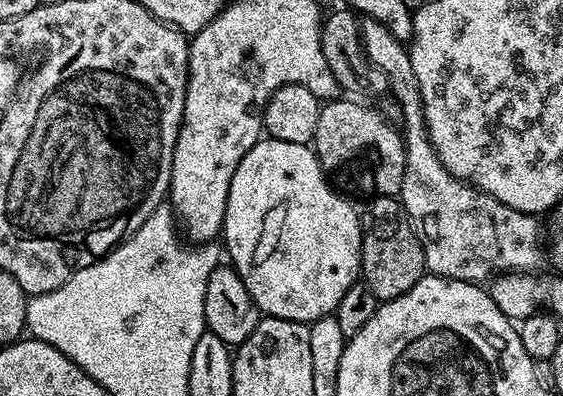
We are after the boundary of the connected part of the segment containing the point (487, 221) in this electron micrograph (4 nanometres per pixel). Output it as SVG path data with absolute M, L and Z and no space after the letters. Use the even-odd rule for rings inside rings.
M364 17L361 25L363 49L367 51L367 59L377 68L381 68L381 72L387 74L387 89L390 97L395 97L399 104L399 112L403 116L401 133L404 137L405 172L397 197L402 202L415 229L415 235L419 237L419 242L423 246L427 270L440 278L452 278L476 284L486 283L487 277L490 279L492 276L508 272L538 271L542 267L539 265L542 264L543 258L545 262L545 230L543 234L542 228L539 227L540 219L533 214L517 212L509 208L509 204L501 204L501 200L484 194L482 190L476 190L471 183L454 178L448 172L445 164L441 164L427 131L425 108L421 100L421 84L417 84L417 72L413 72L410 49L376 18Z

